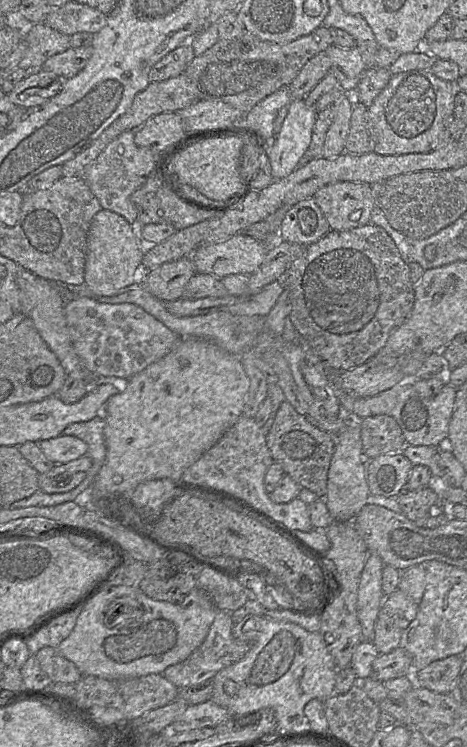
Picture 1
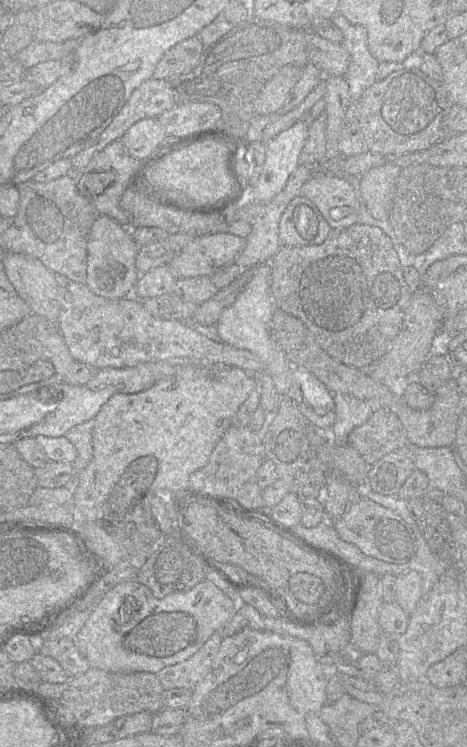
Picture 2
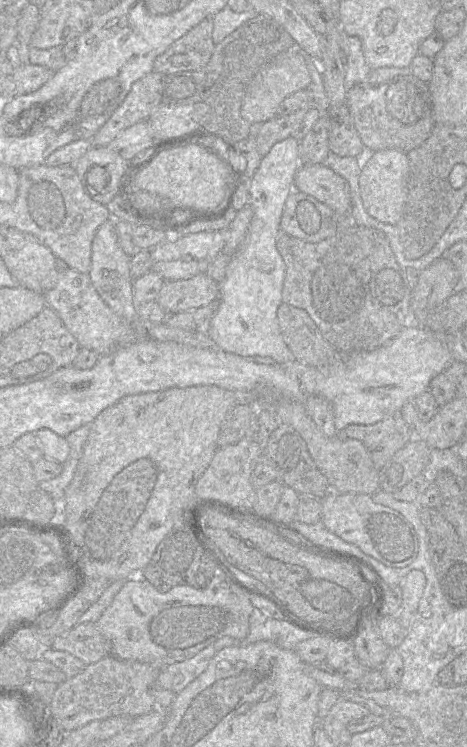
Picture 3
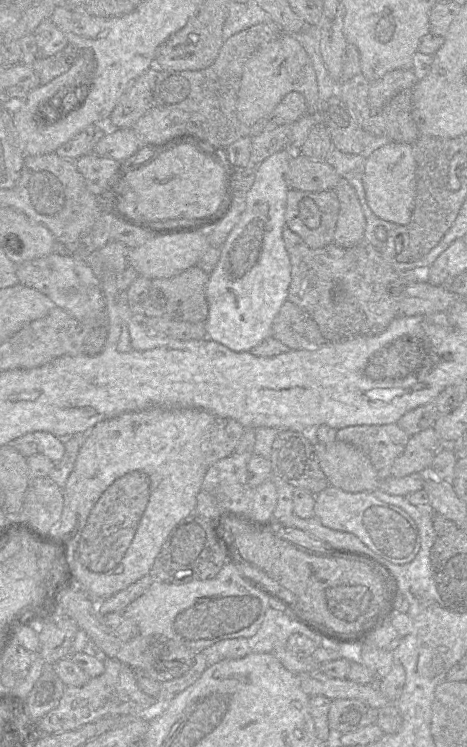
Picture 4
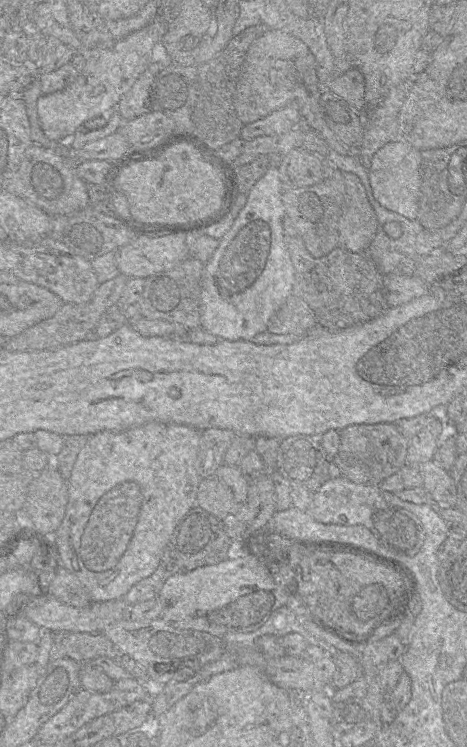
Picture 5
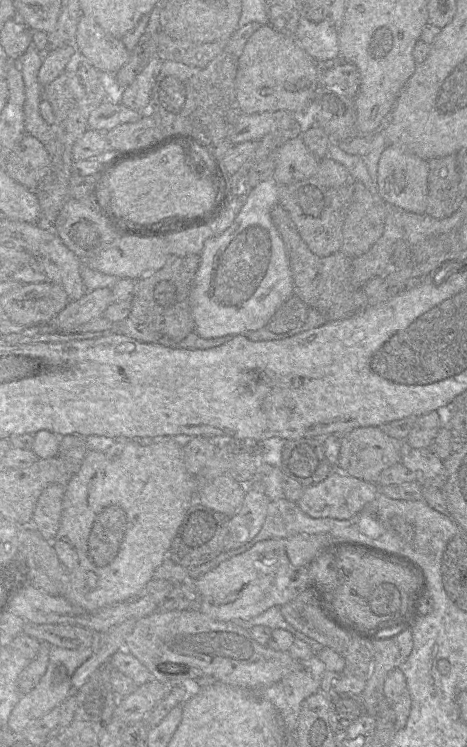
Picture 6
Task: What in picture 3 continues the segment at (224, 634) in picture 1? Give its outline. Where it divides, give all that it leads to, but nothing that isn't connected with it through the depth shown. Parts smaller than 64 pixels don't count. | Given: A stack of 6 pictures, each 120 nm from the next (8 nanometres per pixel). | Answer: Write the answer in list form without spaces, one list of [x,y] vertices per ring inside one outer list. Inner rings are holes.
[[[209,645],[191,659],[163,667],[157,678],[158,684],[178,694],[206,670],[215,654],[213,645]]]

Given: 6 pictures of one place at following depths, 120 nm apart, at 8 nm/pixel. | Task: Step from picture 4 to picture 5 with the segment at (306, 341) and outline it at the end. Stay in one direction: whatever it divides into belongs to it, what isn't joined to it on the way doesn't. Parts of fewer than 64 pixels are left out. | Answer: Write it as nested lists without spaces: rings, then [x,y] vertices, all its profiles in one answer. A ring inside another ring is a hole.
[[[292,295],[272,316],[266,331],[272,334],[306,334],[316,325],[317,321],[307,304]]]

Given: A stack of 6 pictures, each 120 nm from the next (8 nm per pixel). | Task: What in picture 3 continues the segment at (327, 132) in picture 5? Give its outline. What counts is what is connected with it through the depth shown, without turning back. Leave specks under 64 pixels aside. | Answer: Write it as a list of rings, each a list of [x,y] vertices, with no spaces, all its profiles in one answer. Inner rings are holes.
[[[297,45],[280,53],[262,67],[248,84],[241,105],[241,116],[249,124],[264,123],[277,117],[277,111],[285,98],[291,94],[308,89],[311,84],[307,60]]]

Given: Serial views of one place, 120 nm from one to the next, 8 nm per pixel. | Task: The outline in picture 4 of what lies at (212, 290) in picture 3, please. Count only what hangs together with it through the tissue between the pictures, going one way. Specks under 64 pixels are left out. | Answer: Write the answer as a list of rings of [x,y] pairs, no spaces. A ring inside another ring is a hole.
[[[197,266],[190,267],[171,278],[151,280],[146,299],[141,302],[148,317],[162,317],[191,323],[204,322],[208,315],[206,286],[209,274]]]

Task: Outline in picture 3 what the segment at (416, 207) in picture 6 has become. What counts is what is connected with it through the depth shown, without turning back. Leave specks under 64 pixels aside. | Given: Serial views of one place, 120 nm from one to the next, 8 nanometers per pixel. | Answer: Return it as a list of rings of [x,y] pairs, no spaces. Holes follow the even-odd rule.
[[[400,150],[367,152],[362,160],[359,187],[363,206],[371,217],[383,223],[397,225],[406,202],[408,167],[407,153]]]

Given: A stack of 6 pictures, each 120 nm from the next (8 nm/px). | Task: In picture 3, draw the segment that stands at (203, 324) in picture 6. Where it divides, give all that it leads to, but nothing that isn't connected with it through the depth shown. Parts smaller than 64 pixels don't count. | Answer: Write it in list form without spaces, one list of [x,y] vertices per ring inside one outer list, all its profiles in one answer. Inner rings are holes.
[[[288,137],[277,142],[270,151],[261,159],[260,165],[249,180],[248,205],[253,210],[253,217],[248,226],[244,241],[231,256],[230,263],[226,267],[223,281],[219,284],[219,307],[211,319],[208,336],[219,349],[249,358],[254,356],[269,357],[277,364],[293,361],[292,353],[286,346],[281,335],[277,310],[282,304],[282,287],[285,278],[285,263],[277,250],[277,238],[281,233],[280,223],[284,205],[288,195],[292,192],[294,179],[299,162],[299,140]]]

